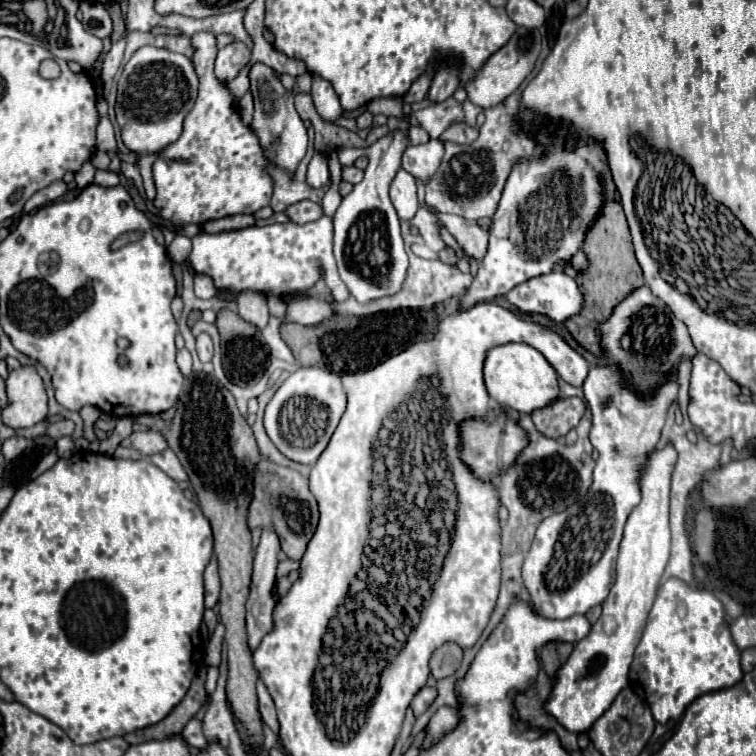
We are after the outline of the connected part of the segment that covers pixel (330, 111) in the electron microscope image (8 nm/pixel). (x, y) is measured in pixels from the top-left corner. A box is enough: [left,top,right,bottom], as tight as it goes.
[311,75,343,121]

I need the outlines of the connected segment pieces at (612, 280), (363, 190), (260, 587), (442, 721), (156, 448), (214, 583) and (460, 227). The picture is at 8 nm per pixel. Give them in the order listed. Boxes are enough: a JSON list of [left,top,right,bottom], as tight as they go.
[[565,199,643,353],[333,129,409,301],[247,529,279,649],[423,707,459,747],[121,429,167,457],[204,557,219,609],[435,212,487,261]]

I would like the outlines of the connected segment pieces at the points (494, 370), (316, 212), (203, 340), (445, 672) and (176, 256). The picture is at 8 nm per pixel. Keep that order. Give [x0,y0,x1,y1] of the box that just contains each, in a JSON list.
[[483,343,559,413],[289,200,323,223],[197,333,213,363],[429,643,463,679],[167,235,191,263]]

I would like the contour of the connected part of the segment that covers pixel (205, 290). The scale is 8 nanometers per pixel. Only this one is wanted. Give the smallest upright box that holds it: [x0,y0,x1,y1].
[195,275,219,299]

